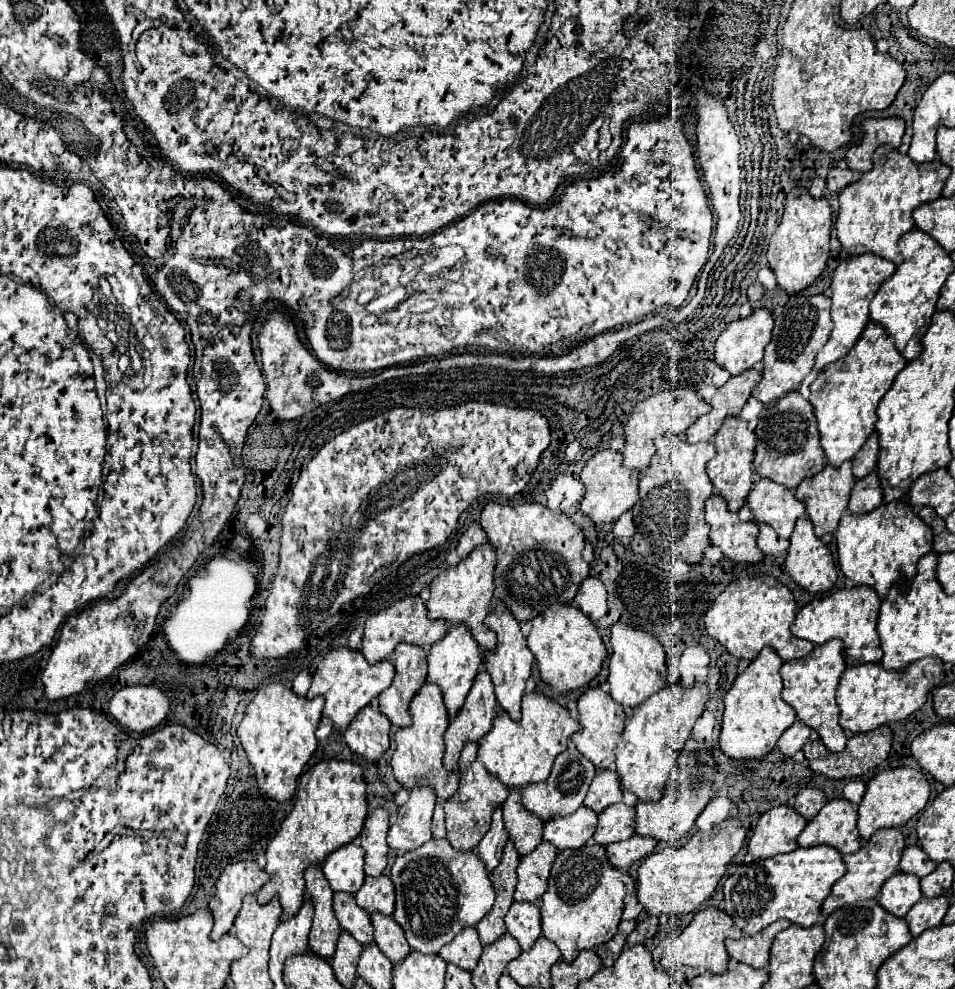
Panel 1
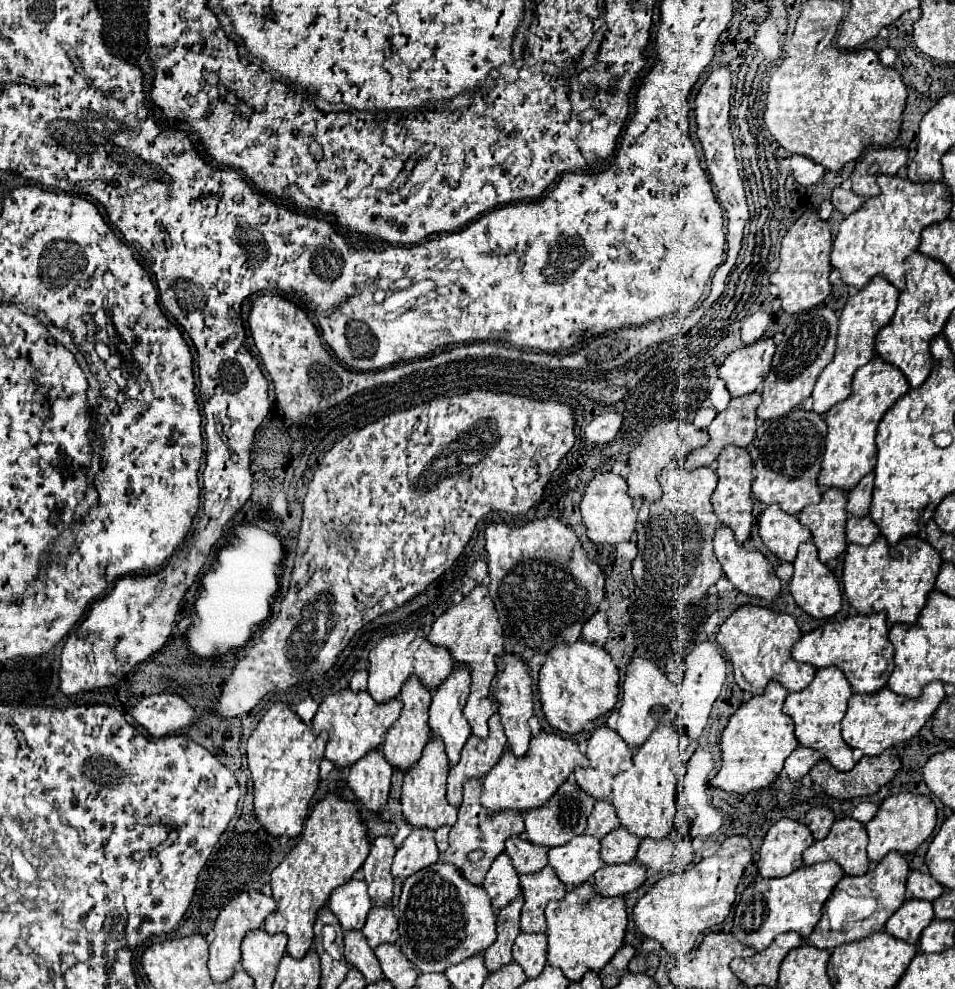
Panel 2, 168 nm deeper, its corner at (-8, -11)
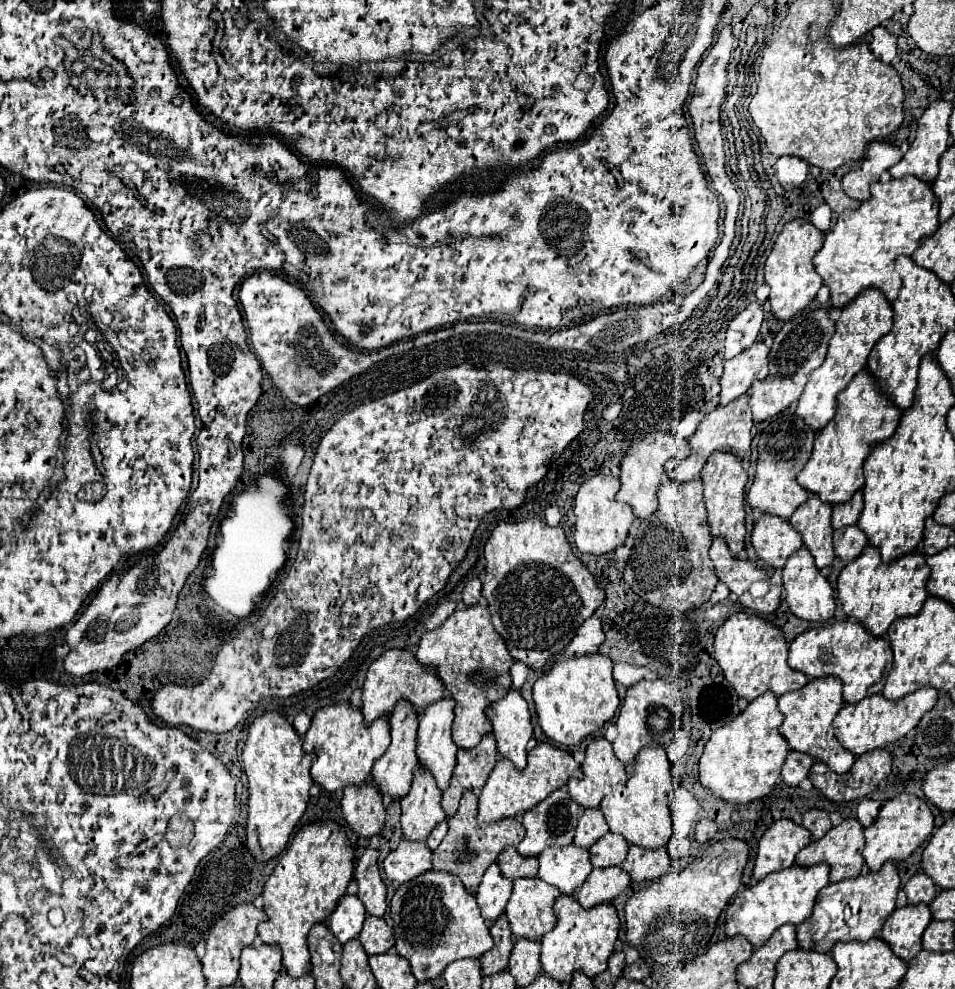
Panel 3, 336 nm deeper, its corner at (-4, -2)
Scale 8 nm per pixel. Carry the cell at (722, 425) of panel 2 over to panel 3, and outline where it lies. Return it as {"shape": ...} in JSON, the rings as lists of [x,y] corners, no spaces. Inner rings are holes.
{"shape":[[[744,393],[742,397],[734,399],[730,405],[718,405],[716,409],[712,409],[704,419],[702,423],[698,425],[696,433],[692,435],[690,439],[690,445],[692,445],[692,453],[678,461],[678,459],[670,459],[664,469],[668,471],[668,475],[678,481],[678,483],[686,483],[686,481],[692,481],[694,477],[700,475],[702,467],[706,465],[706,459],[712,455],[712,451],[716,449],[722,449],[722,451],[730,451],[738,457],[746,457],[746,453],[750,451],[750,443],[752,443],[752,413],[750,413],[750,407],[748,407],[748,393]]]}

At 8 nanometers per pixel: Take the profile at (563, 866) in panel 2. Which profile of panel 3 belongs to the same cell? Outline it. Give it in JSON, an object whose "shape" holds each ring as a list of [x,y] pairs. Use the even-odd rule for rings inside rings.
{"shape":[[[574,843],[562,849],[546,849],[546,853],[540,853],[538,859],[538,877],[566,895],[574,895],[592,871],[590,851],[578,849]]]}

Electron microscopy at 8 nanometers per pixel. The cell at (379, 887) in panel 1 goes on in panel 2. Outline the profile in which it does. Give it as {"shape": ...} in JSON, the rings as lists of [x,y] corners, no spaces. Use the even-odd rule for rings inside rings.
{"shape":[[[386,906],[382,910],[378,910],[378,908],[370,910],[362,932],[368,938],[370,948],[376,948],[380,944],[394,944],[398,940],[396,928],[398,928],[398,922],[392,912],[392,906]]]}

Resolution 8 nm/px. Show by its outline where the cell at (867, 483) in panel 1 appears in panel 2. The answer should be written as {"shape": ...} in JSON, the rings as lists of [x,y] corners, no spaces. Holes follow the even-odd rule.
{"shape":[[[848,518],[846,524],[846,542],[848,544],[860,544],[870,546],[878,538],[878,530],[870,518]]]}

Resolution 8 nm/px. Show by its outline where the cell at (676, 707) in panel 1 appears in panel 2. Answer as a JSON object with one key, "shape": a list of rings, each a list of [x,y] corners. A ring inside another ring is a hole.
{"shape":[[[662,724],[650,738],[636,750],[634,766],[626,774],[618,776],[612,792],[612,806],[620,818],[620,826],[638,838],[662,840],[674,828],[674,816],[678,812],[676,796],[684,778],[684,766],[694,754],[698,744],[682,734],[674,724]]]}

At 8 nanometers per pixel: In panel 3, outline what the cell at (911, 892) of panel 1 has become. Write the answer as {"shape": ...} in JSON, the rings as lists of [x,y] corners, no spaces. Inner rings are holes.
{"shape":[[[904,905],[890,913],[880,937],[894,949],[894,953],[910,961],[920,949],[920,937],[926,925],[932,921],[928,905]]]}

